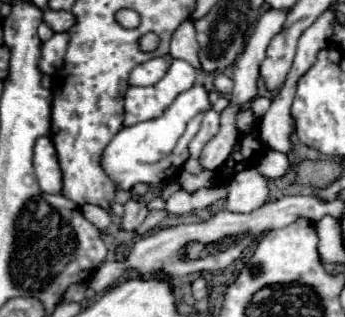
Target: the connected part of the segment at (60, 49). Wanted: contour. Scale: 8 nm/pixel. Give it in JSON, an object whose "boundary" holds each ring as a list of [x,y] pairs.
{"boundary":[[[55,33],[43,47],[43,57],[39,63],[39,69],[45,75],[55,75],[57,69],[63,65],[63,57],[67,51],[67,43],[69,43],[69,35],[67,33]]]}

